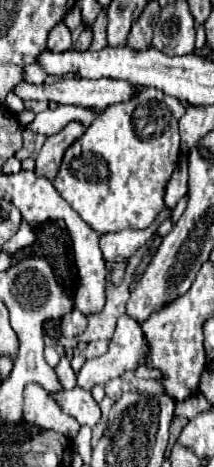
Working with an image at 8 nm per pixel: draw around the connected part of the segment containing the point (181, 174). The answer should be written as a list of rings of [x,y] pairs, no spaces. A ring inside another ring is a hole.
[[[183,156],[165,186],[165,208],[175,208],[177,202],[187,194],[187,158]]]

